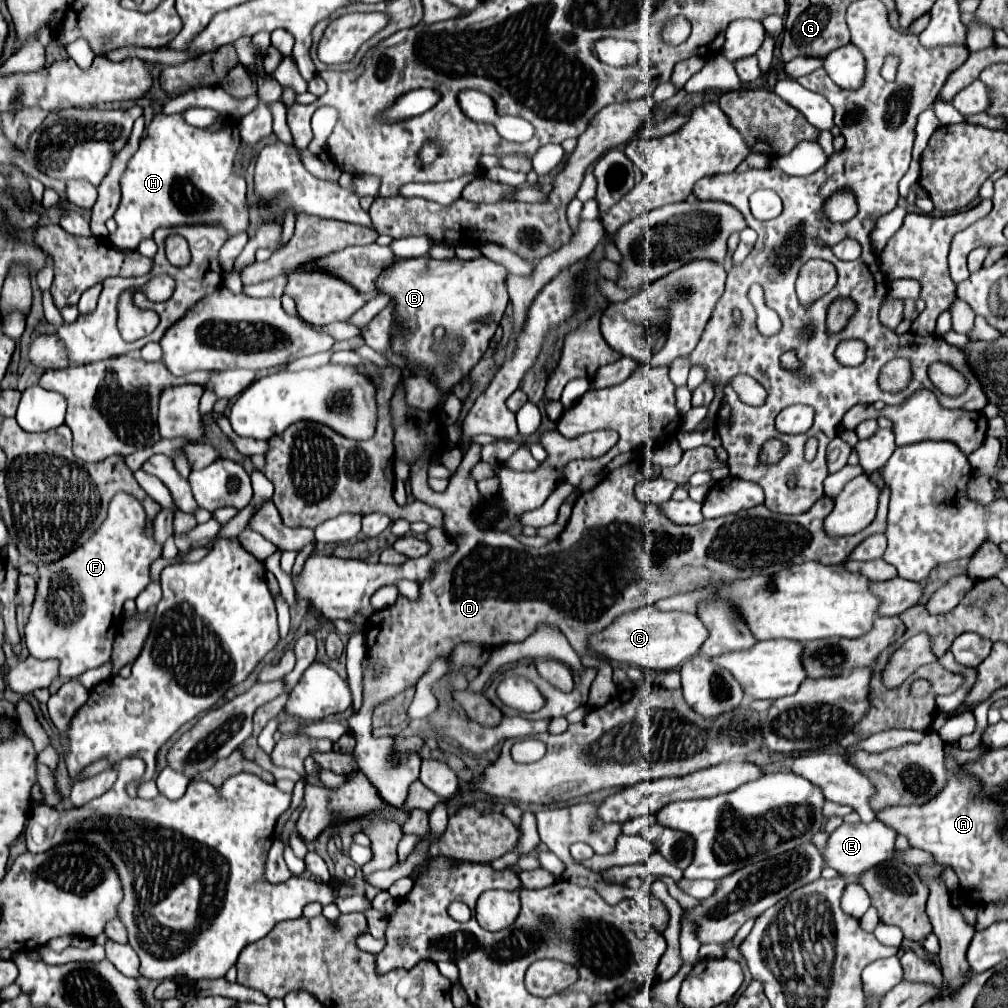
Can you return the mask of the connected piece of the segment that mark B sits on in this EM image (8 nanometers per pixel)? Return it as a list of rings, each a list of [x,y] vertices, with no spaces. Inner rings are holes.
[[[428,255],[396,261],[396,267],[390,267],[384,275],[380,275],[380,293],[388,293],[392,297],[394,319],[400,327],[404,327],[404,333],[398,331],[398,339],[392,349],[406,357],[410,365],[432,371],[438,377],[438,387],[444,393],[450,393],[450,389],[480,361],[500,325],[510,301],[506,277],[506,267],[484,255],[472,261],[456,257],[436,261]],[[438,325],[446,330],[446,338],[462,339],[460,351],[449,359],[434,349],[436,341],[432,337],[432,329]]]

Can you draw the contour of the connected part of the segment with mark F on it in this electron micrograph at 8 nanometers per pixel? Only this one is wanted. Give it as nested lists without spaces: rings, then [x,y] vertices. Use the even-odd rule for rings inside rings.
[[[116,493],[106,521],[92,537],[54,563],[34,565],[36,597],[24,627],[24,641],[32,657],[58,659],[58,675],[72,679],[110,659],[112,639],[120,629],[122,605],[150,583],[150,565],[162,557],[162,545],[146,535],[148,517],[142,503],[128,493]]]

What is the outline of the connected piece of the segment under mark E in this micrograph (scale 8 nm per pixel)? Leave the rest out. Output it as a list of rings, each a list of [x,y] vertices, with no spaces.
[[[874,819],[872,823],[856,823],[856,825],[842,823],[834,833],[830,833],[828,845],[822,851],[822,855],[826,859],[826,865],[834,867],[842,877],[858,879],[858,875],[862,875],[864,871],[892,859],[892,855],[896,851],[896,847],[894,847],[896,837],[898,837],[898,833],[892,827],[888,827],[886,823],[882,823],[880,819]]]

